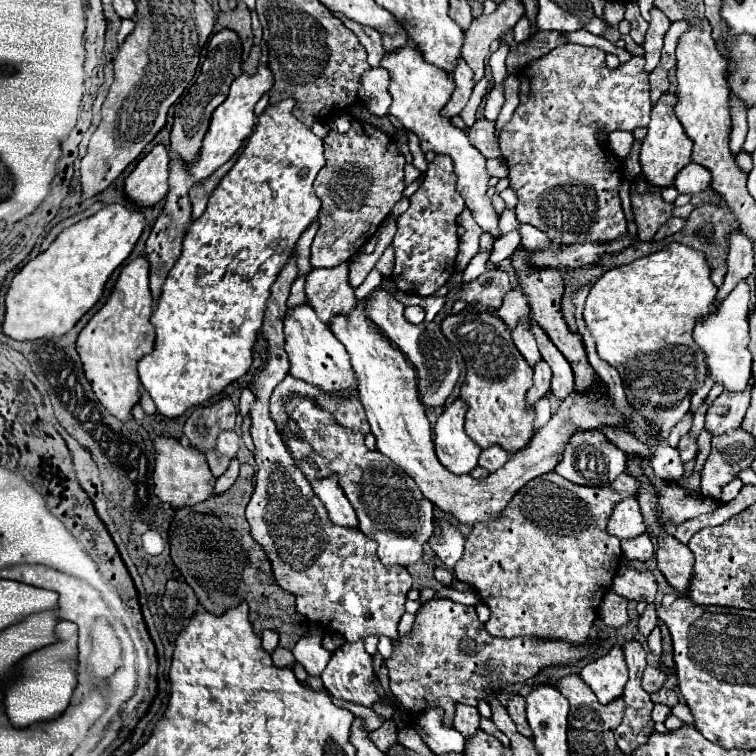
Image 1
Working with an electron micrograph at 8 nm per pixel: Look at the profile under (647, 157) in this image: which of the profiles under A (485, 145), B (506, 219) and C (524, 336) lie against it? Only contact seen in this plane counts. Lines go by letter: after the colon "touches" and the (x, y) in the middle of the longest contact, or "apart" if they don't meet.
A: apart
B: apart
C: apart

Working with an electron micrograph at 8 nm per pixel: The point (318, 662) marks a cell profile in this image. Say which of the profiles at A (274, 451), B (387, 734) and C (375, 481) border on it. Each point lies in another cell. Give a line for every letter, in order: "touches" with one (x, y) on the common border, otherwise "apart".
A: touches (318, 626)
B: apart
C: apart

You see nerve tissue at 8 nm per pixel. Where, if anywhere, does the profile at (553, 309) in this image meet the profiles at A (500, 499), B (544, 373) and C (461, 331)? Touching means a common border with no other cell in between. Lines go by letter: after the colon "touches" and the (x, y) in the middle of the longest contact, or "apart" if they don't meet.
A: touches (586, 389)
B: apart
C: apart

